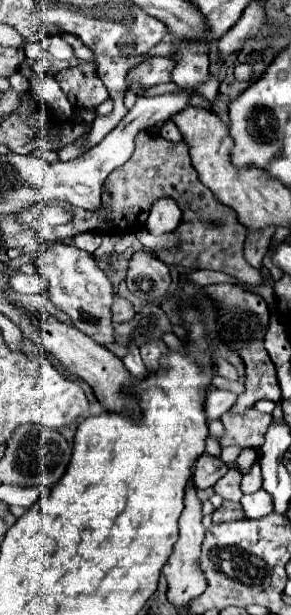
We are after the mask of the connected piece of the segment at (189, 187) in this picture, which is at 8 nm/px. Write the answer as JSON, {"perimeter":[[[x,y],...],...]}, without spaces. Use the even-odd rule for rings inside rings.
{"perimeter":[[[139,133],[135,137],[135,151],[131,155],[131,159],[121,165],[119,169],[115,169],[107,181],[105,181],[107,189],[111,191],[111,205],[109,209],[99,209],[99,211],[83,211],[77,207],[71,207],[71,215],[73,219],[65,225],[49,225],[47,221],[25,221],[25,211],[19,213],[19,221],[23,225],[27,225],[29,229],[35,231],[35,235],[41,241],[47,239],[63,239],[69,235],[79,235],[83,231],[105,231],[105,233],[117,233],[117,231],[125,231],[125,229],[137,229],[147,221],[149,215],[149,207],[155,199],[159,197],[173,197],[177,201],[177,205],[183,211],[183,219],[177,227],[179,231],[179,239],[181,239],[181,247],[177,251],[157,251],[157,257],[163,259],[167,265],[183,265],[187,269],[213,269],[213,271],[223,271],[243,283],[249,285],[263,285],[263,277],[261,273],[251,267],[245,257],[243,257],[243,247],[245,247],[245,235],[247,229],[239,223],[237,213],[223,205],[213,191],[209,191],[209,187],[205,187],[199,177],[197,171],[191,165],[191,157],[189,157],[189,149],[187,145],[181,143],[171,143],[165,141],[161,135],[149,135],[149,133]],[[109,219],[107,225],[103,225],[103,221]],[[209,223],[217,223],[221,227],[211,229]]]}

